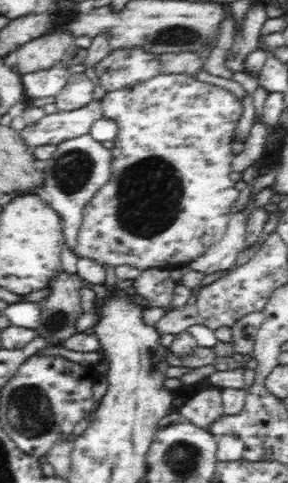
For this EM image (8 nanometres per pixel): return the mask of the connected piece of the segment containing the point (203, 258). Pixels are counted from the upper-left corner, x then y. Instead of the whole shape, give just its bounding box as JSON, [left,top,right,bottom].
[189,211,247,275]

